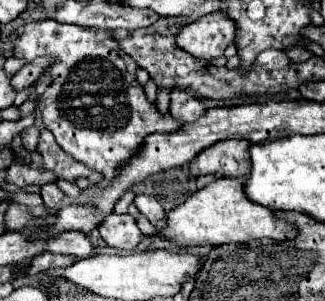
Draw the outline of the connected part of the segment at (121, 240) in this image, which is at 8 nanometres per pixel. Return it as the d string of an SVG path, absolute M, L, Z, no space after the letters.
M109 214L99 224L99 234L111 248L119 250L135 250L141 242L143 234L137 228L137 222L131 214Z

